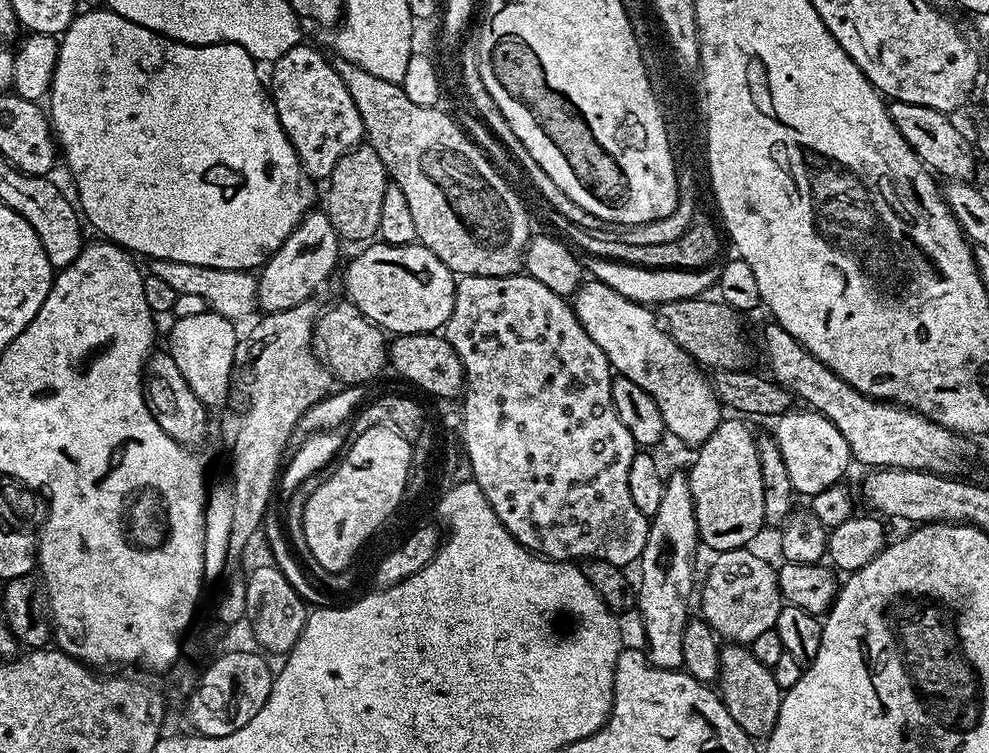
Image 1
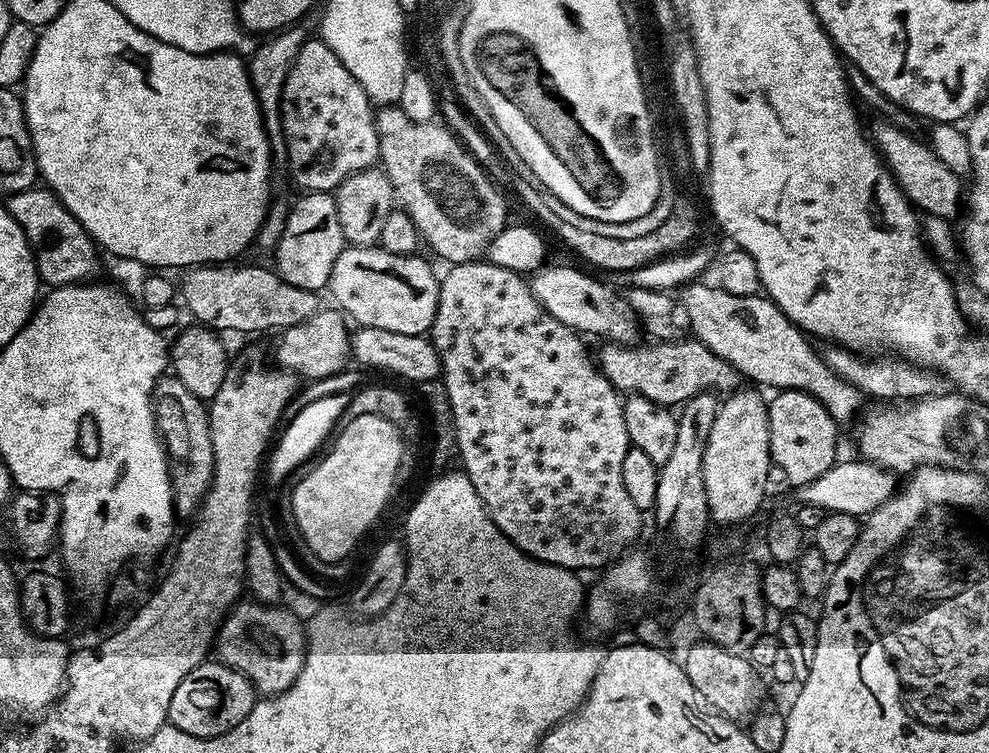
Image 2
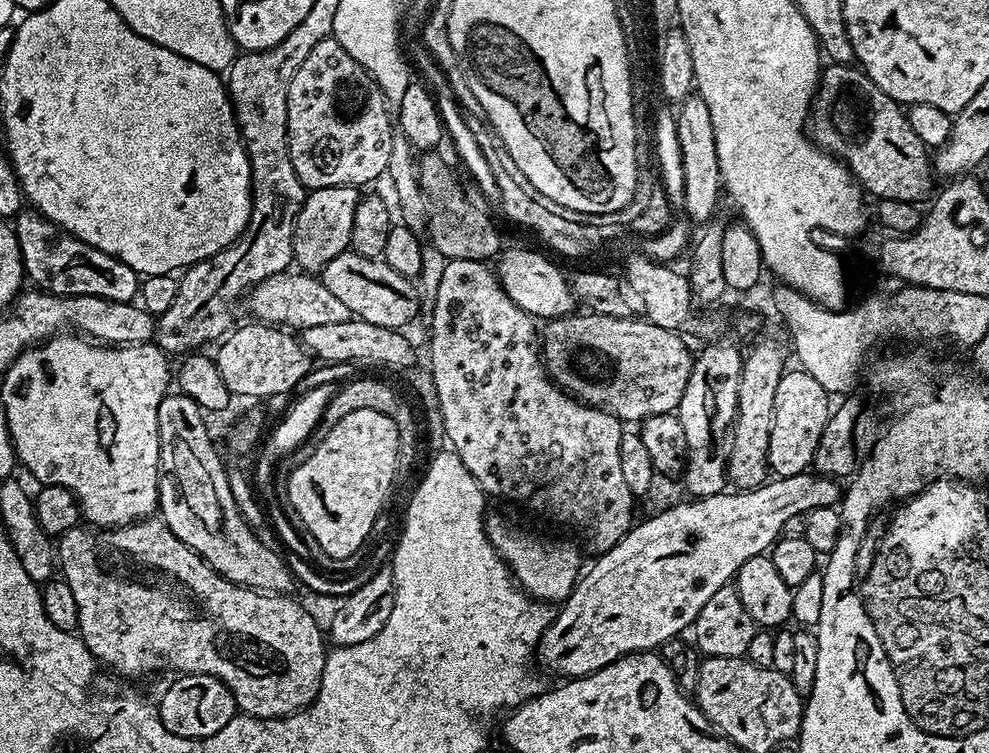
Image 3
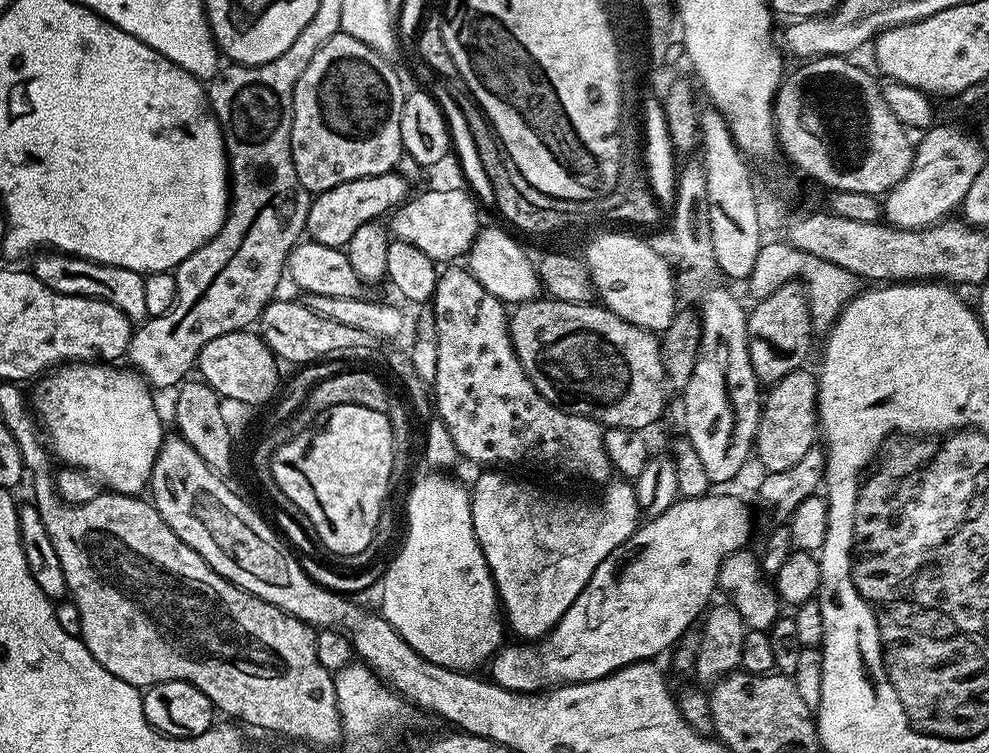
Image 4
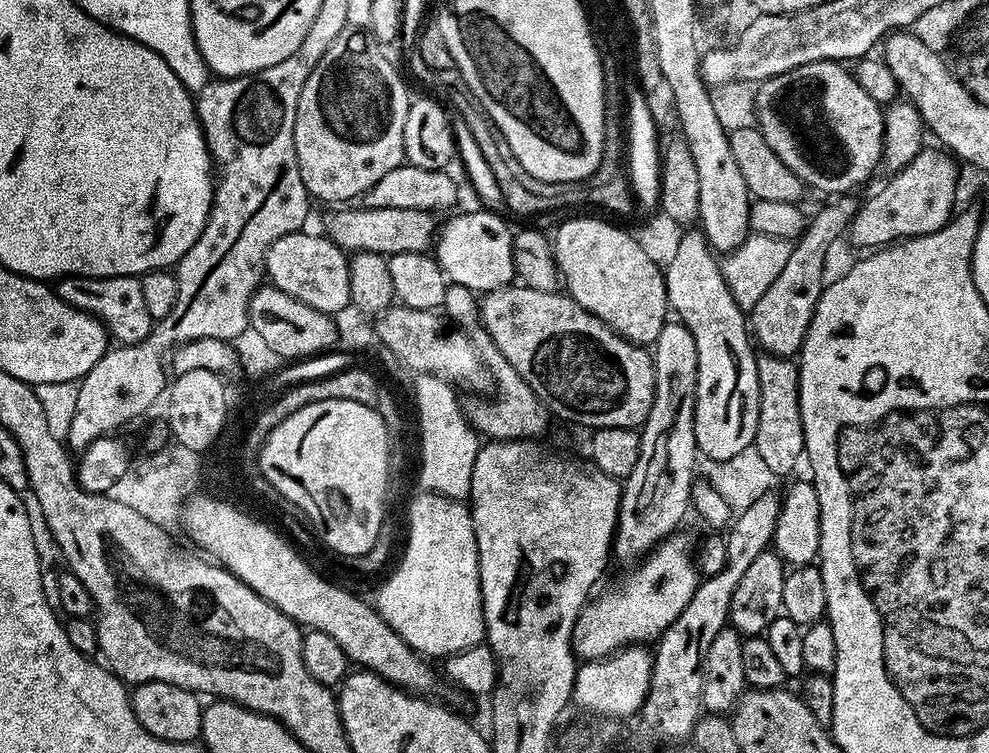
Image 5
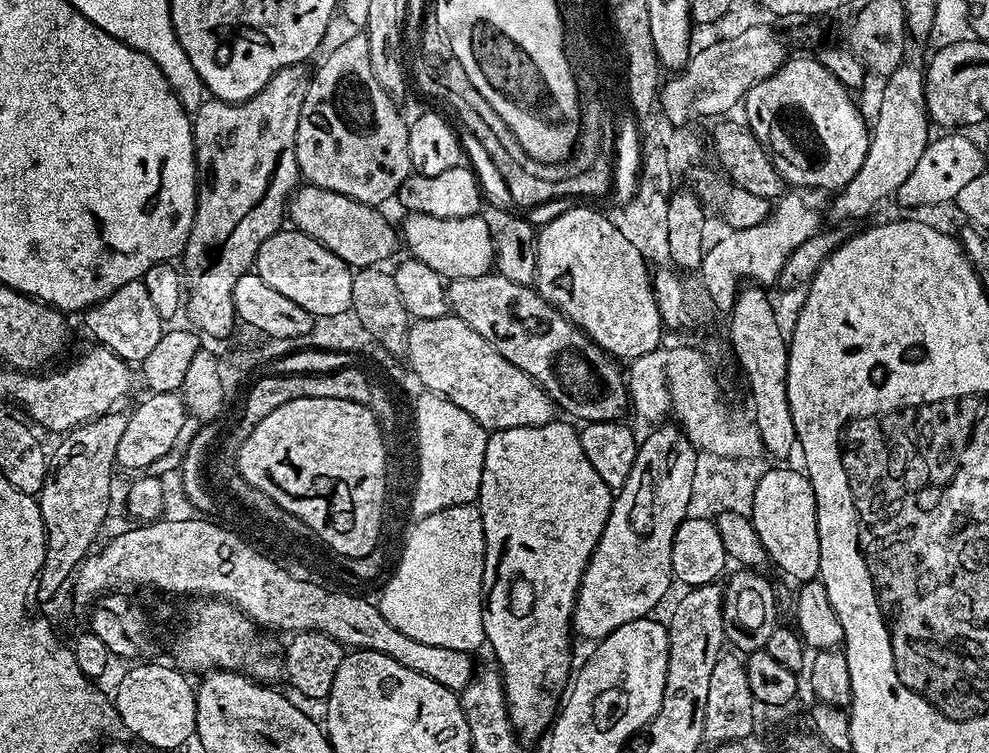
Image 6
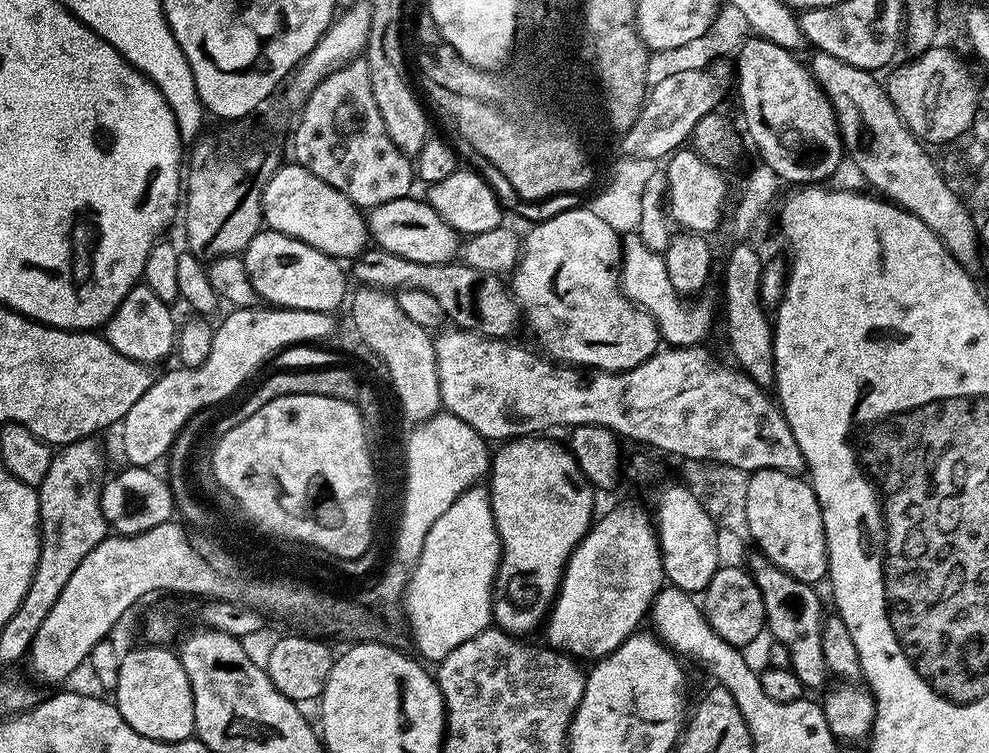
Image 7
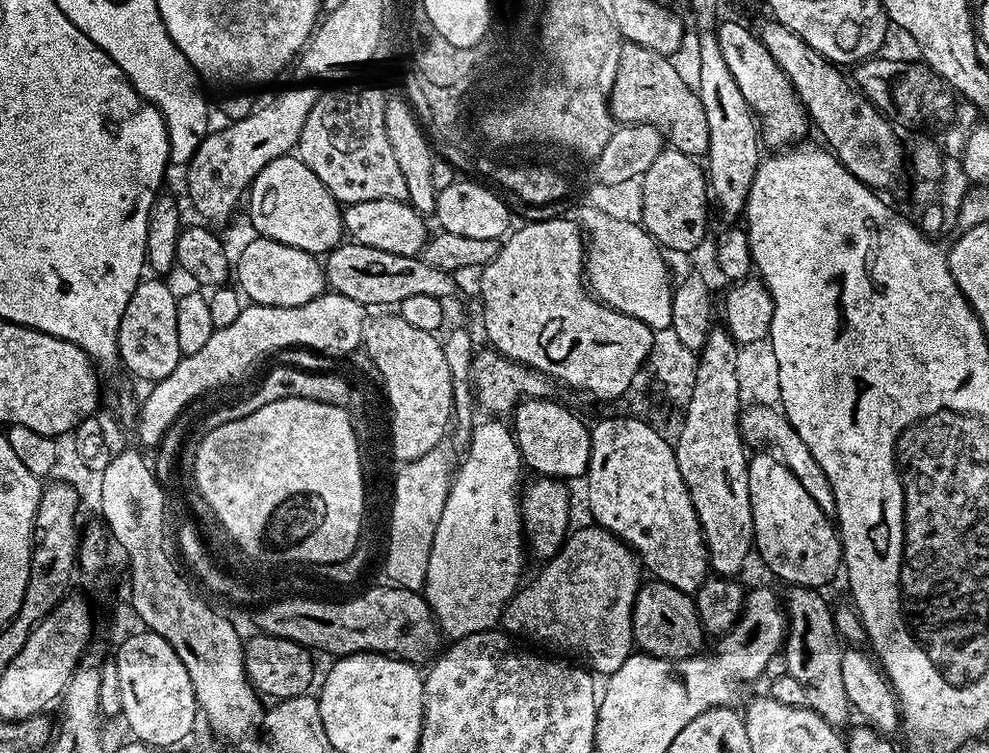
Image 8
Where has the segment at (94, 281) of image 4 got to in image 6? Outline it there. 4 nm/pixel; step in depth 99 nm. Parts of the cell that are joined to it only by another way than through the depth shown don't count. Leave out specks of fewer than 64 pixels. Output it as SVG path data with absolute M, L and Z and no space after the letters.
M143 279L126 282L114 294L102 302L92 305L83 313L84 324L97 345L109 348L115 356L129 362L142 362L150 350L158 343L158 338L166 330L165 321L161 320L158 310L150 303L150 294L146 294Z

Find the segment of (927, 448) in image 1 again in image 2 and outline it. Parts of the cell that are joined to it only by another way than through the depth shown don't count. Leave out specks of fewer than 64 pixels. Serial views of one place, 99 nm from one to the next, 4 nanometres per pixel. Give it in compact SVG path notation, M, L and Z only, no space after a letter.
M686 283L678 292L678 304L684 307L684 316L692 327L691 335L718 354L718 358L730 362L745 381L765 384L771 390L804 391L816 398L840 426L861 411L860 389L842 379L827 359L816 353L812 345L815 343L792 323L775 300L769 300L764 294L730 294L722 287L711 288L700 283Z

